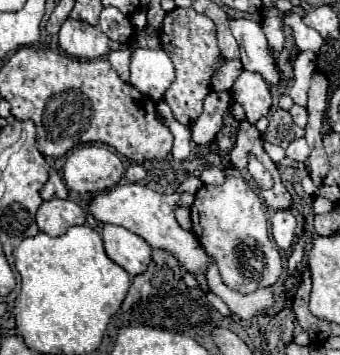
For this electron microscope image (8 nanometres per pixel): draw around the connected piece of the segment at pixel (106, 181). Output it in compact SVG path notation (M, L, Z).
M84 145L68 155L62 175L70 191L100 193L122 179L124 165L107 145Z

